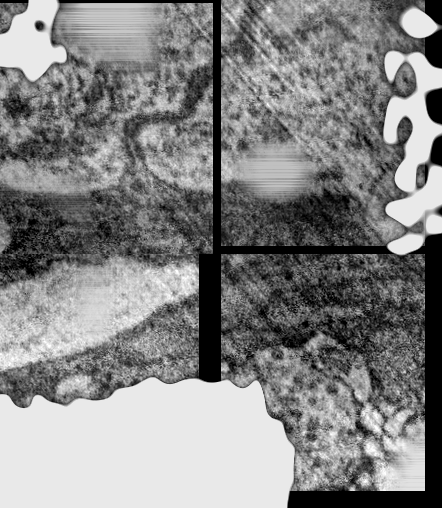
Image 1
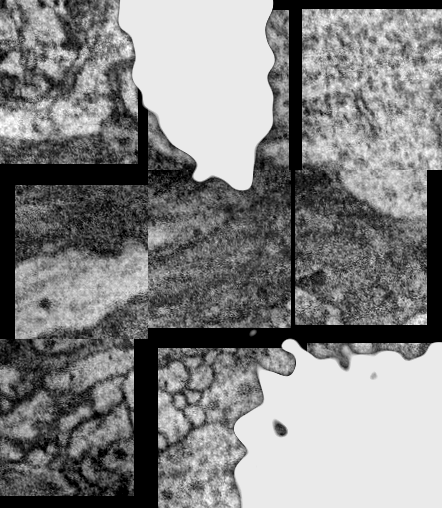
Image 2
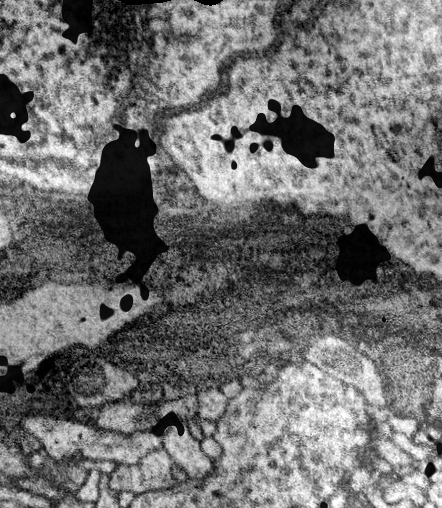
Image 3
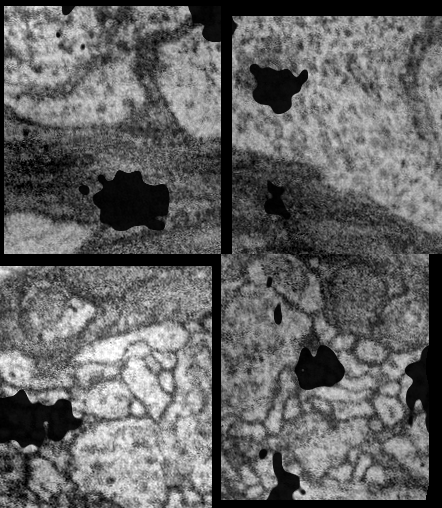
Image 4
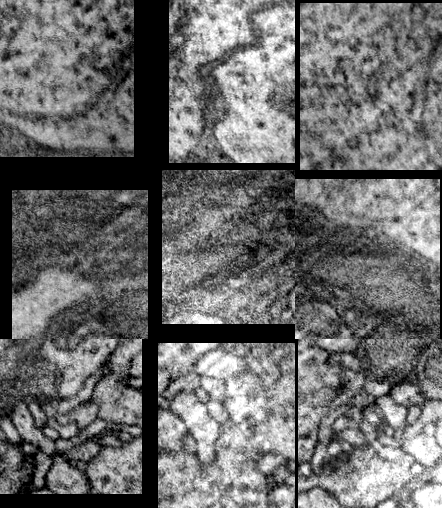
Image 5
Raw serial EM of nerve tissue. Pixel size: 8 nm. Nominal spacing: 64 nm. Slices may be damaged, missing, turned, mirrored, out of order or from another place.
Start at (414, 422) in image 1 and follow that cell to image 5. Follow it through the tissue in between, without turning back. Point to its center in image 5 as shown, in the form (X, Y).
(407, 395)

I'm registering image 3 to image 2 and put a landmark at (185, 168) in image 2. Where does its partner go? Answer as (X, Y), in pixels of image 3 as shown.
(217, 197)

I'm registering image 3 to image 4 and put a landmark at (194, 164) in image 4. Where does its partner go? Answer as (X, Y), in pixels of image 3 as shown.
(220, 237)

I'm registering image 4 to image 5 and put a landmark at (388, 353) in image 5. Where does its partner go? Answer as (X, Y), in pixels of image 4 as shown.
(344, 308)

